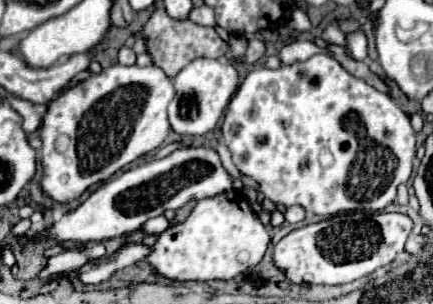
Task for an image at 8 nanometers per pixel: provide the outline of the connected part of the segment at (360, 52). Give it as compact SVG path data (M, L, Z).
M363 31L347 33L347 53L355 61L363 61L367 57L367 37Z

